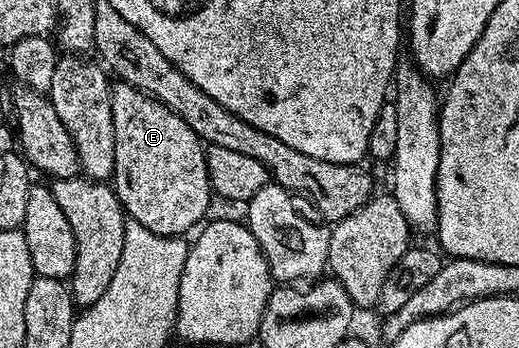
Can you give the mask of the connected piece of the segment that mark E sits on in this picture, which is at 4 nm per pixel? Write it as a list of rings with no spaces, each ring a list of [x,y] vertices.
[[[123,81],[113,82],[111,88],[116,196],[131,218],[151,231],[183,236],[184,231],[205,218],[208,202],[214,199],[204,160],[205,146],[183,117],[155,95],[139,91],[134,84]]]

